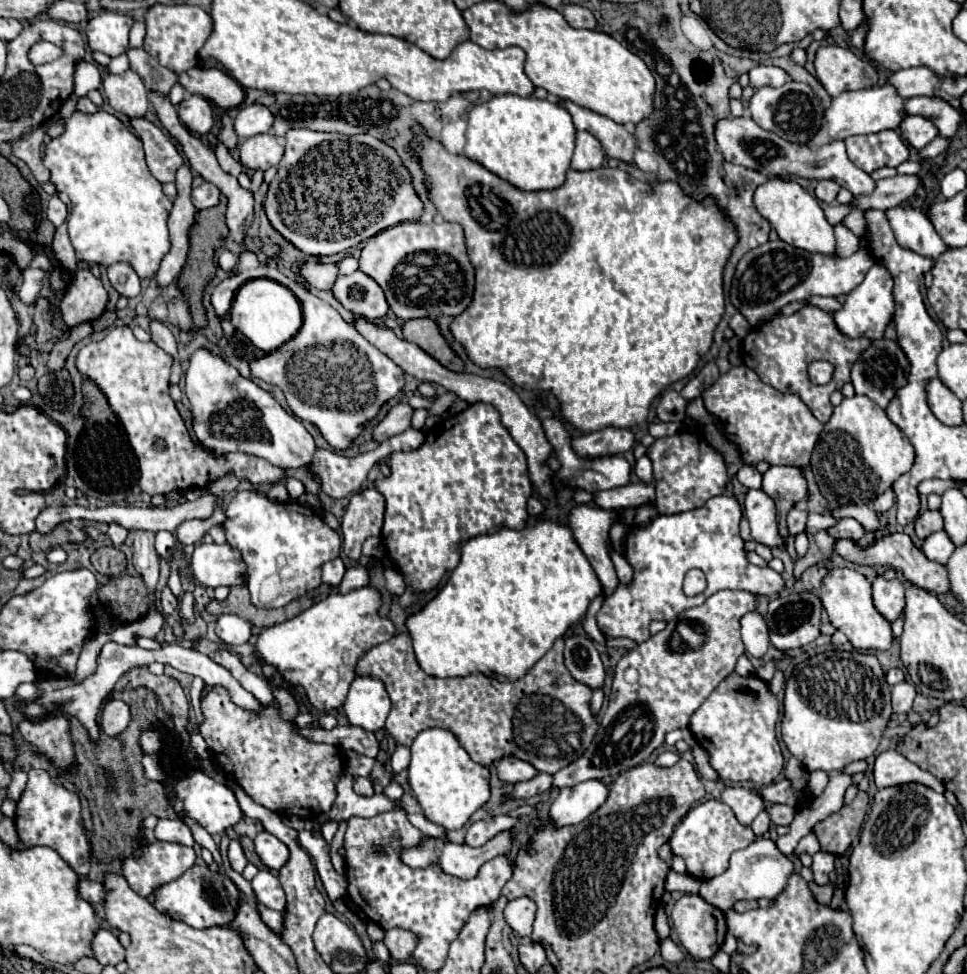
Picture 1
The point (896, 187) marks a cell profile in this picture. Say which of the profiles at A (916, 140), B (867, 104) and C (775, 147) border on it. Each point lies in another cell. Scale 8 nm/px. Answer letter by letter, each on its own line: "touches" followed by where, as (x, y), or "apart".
A: apart
B: apart
C: touches (870, 193)

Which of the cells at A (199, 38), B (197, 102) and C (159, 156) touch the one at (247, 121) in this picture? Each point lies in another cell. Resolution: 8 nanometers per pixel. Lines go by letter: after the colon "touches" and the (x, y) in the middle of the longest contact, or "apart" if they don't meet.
A: apart
B: apart
C: apart

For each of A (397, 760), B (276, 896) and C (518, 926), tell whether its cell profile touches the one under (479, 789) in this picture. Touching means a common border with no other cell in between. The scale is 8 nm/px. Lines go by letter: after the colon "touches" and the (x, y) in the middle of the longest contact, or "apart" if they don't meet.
A: touches (409, 759)
B: apart
C: apart

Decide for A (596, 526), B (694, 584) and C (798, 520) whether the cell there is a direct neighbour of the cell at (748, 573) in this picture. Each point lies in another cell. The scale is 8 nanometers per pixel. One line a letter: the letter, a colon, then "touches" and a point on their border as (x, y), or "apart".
A: touches (613, 589)
B: touches (705, 579)
C: apart

